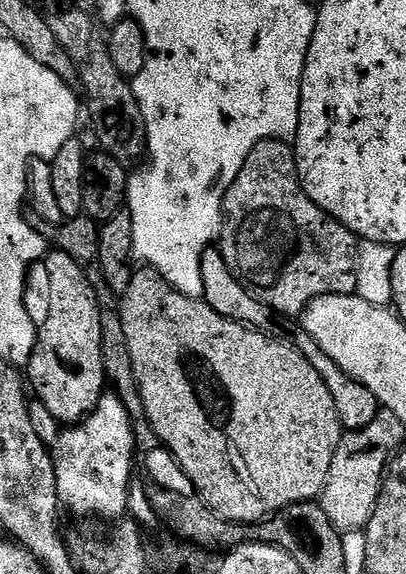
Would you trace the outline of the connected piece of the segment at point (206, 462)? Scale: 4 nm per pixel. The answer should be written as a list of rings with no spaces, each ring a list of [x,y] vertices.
[[[153,268],[135,269],[128,284],[128,292],[120,296],[118,311],[124,324],[128,356],[132,356],[132,372],[136,372],[136,384],[140,388],[140,400],[144,400],[144,412],[148,412],[148,420],[159,443],[178,461],[180,468],[194,485],[195,495],[202,499],[212,513],[226,522],[260,522],[285,511],[282,510],[285,506],[297,507],[303,502],[313,502],[321,495],[328,480],[328,472],[332,468],[332,456],[336,456],[336,448],[344,431],[340,416],[336,412],[336,403],[332,401],[332,392],[328,392],[328,384],[320,380],[320,372],[316,372],[316,368],[312,368],[312,364],[304,360],[304,356],[295,346],[281,338],[274,338],[270,334],[245,326],[242,322],[220,316],[220,312],[216,312],[202,298],[189,298],[172,288],[169,280]]]

